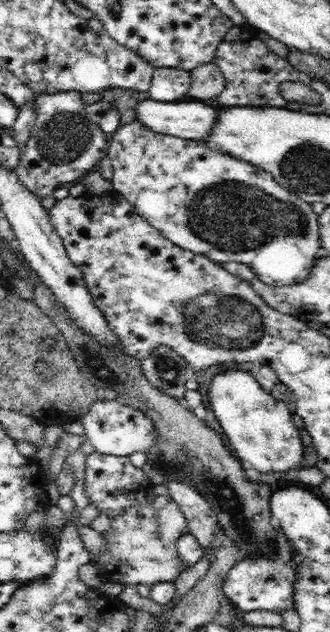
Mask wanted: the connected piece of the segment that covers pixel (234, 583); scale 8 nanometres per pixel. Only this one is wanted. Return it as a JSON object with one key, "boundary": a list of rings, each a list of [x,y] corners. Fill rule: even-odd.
{"boundary":[[[279,530],[279,537],[277,543],[273,546],[273,550],[268,555],[253,558],[253,555],[246,555],[242,561],[237,561],[226,575],[222,584],[223,596],[227,597],[229,601],[246,612],[254,610],[266,610],[271,612],[284,611],[284,609],[295,609],[293,602],[293,583],[297,578],[297,560],[294,559],[292,544],[288,539],[281,534]]]}

